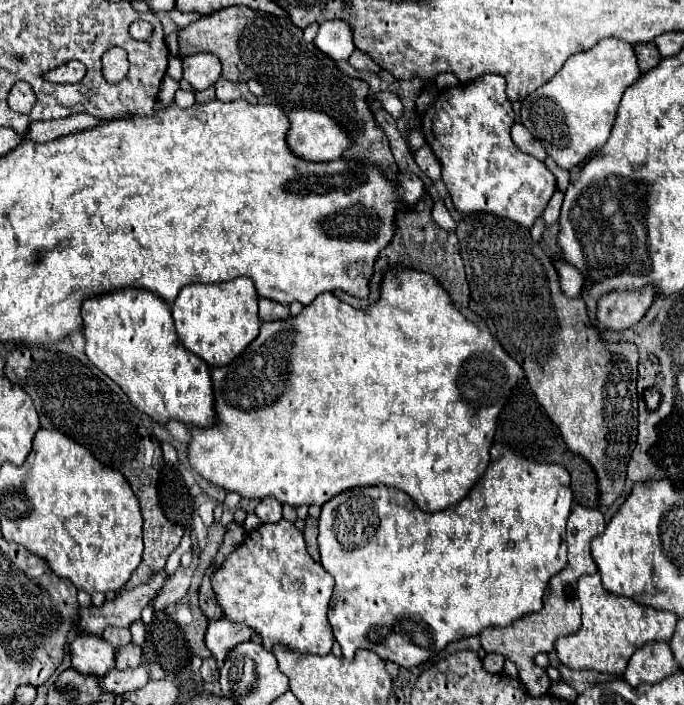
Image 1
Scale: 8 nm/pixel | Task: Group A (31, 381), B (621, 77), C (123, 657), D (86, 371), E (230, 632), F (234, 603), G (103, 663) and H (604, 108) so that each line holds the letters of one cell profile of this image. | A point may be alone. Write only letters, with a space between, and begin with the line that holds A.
A D
B H
C
E
F
G

